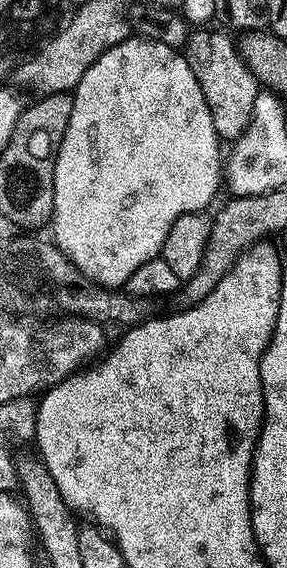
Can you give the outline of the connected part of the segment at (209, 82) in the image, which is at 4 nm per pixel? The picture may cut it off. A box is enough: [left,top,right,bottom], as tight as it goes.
[182,26,262,142]

